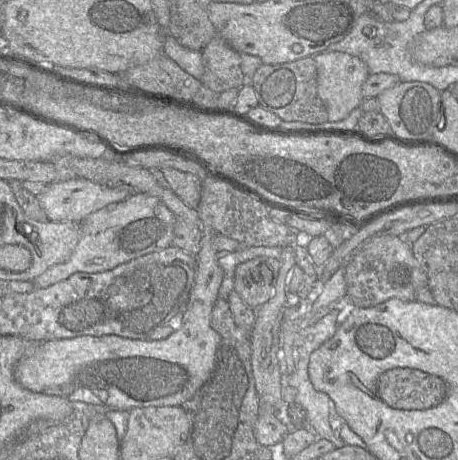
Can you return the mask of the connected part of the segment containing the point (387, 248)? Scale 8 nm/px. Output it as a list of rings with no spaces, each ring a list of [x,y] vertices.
[[[386,235],[364,246],[345,266],[346,296],[352,306],[373,307],[397,298],[415,300],[416,290],[428,287],[428,278],[412,252],[412,244],[403,237]]]

